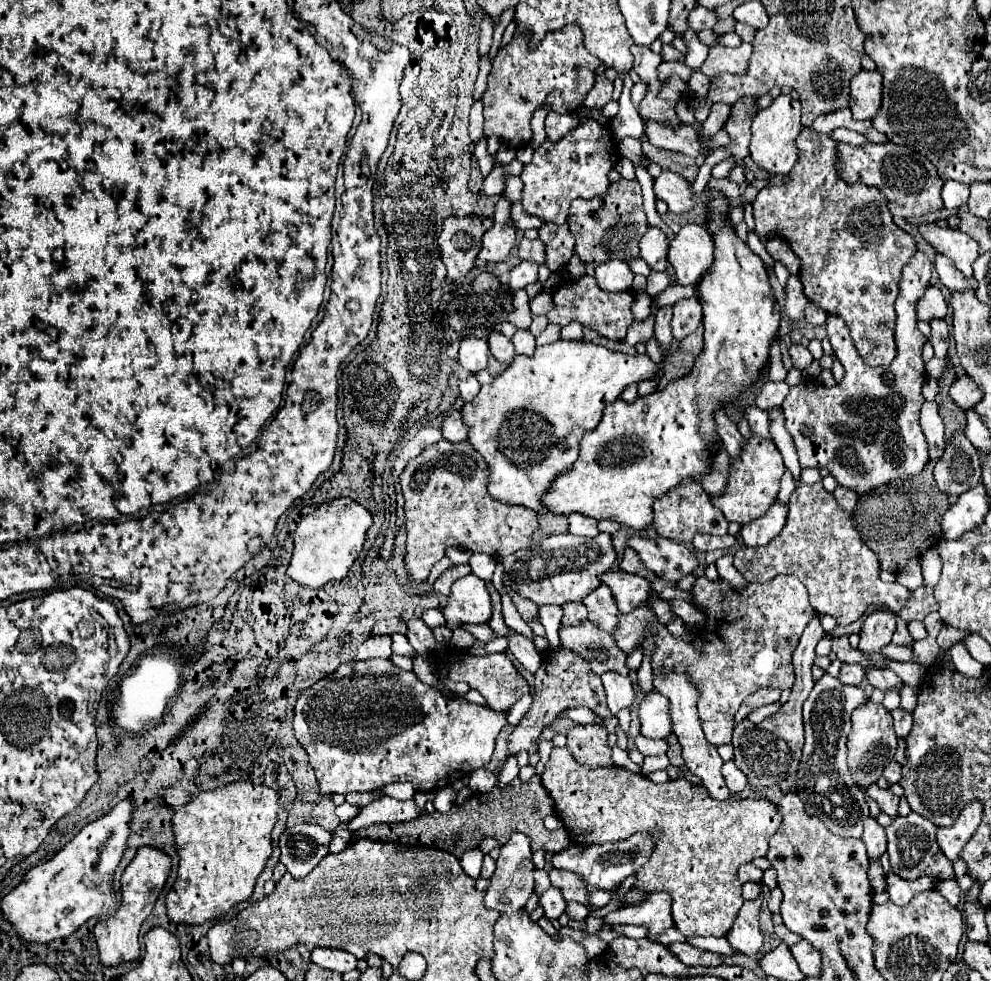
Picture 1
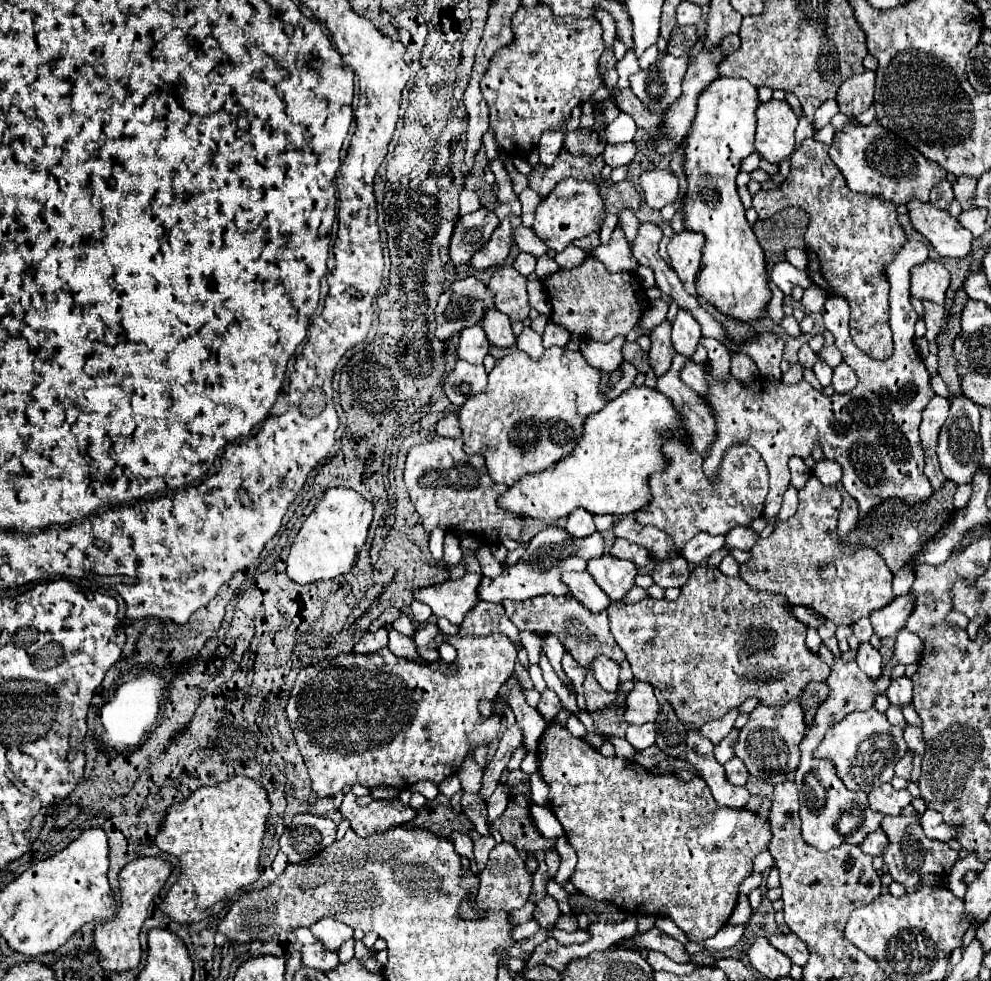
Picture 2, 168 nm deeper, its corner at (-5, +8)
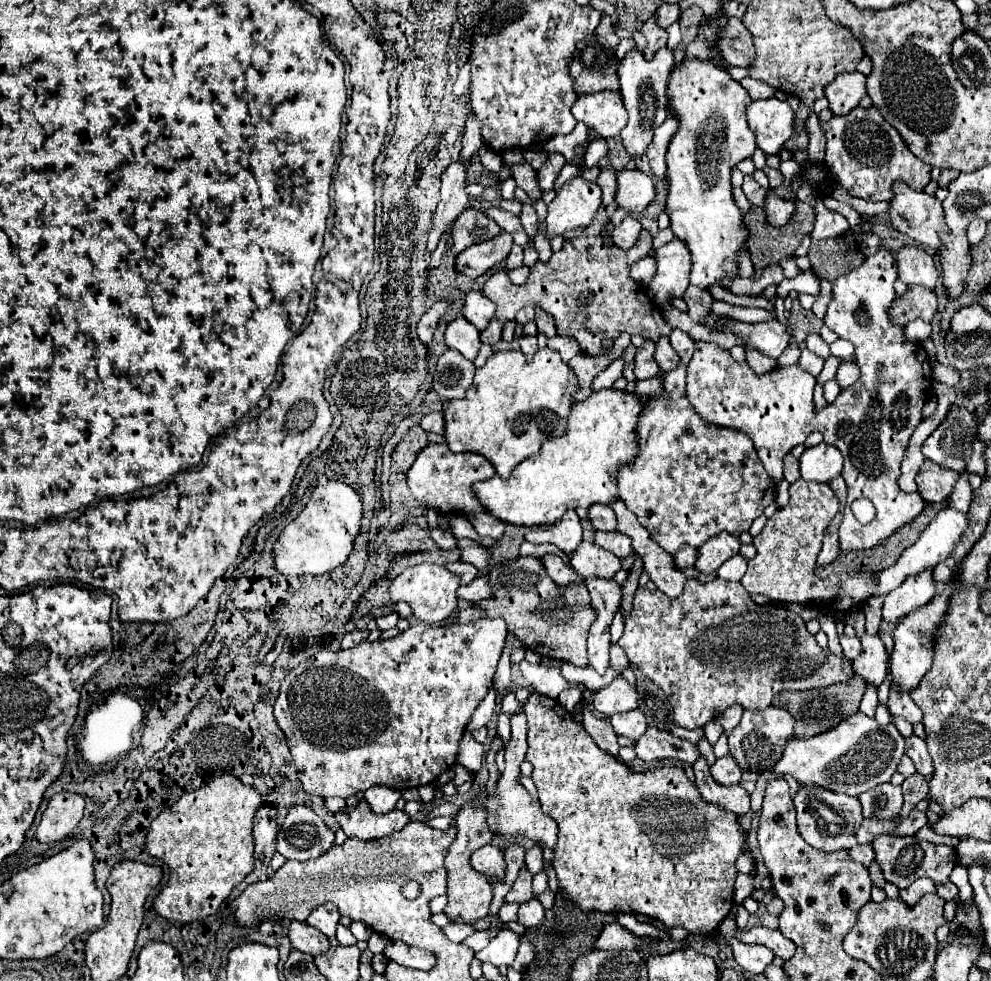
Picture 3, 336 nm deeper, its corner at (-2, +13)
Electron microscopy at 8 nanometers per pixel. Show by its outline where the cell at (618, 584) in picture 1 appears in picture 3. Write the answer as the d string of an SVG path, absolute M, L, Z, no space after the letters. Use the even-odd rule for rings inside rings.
M581 542L571 554L571 566L583 578L605 578L611 580L621 570L621 558L599 548L597 544Z

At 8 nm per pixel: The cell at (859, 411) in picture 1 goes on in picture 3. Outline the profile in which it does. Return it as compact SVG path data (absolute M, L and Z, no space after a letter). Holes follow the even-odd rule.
M885 238L883 246L875 254L867 256L863 264L833 282L833 298L825 312L825 324L839 338L849 340L855 346L855 364L861 370L861 378L853 386L841 390L837 400L825 408L815 408L815 380L797 364L757 376L751 372L747 362L735 362L731 354L717 344L695 342L695 354L687 366L689 404L707 424L747 432L775 484L783 480L783 456L797 444L803 444L813 430L819 430L825 442L843 454L843 480L849 490L843 512L845 516L839 526L839 546L843 552L873 548L897 528L919 516L925 508L925 500L919 492L903 492L897 484L905 450L911 434L923 420L921 408L931 390L927 352L917 342L907 340L905 326L893 324L889 314L889 308L897 298L893 288L899 276L895 254L903 246L905 244L897 238ZM857 308L865 308L871 316L871 324L867 328L857 324ZM857 498L869 498L873 502L877 508L873 522L859 524L853 516L851 502Z

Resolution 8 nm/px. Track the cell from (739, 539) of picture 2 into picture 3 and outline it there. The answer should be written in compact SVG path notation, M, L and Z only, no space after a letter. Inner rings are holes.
M719 532L719 536L713 536L699 548L699 558L695 562L695 568L699 572L715 572L725 560L735 556L739 552L739 538L727 532Z

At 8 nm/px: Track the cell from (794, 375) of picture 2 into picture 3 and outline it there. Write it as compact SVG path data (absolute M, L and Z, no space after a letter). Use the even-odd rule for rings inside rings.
M805 348L805 350L801 352L799 366L817 378L817 376L821 374L821 370L823 370L823 360L821 360L819 356L815 356L811 350L807 350L807 348Z

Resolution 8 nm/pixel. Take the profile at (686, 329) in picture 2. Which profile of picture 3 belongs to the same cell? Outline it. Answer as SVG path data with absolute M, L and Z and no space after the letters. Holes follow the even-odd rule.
M673 328L669 340L681 358L681 364L675 372L665 374L665 394L659 398L647 398L645 402L645 410L637 424L639 454L633 464L627 464L619 472L619 498L637 516L639 524L649 530L651 538L655 538L663 550L675 554L681 544L699 548L699 544L705 544L723 530L735 536L747 532L753 520L775 500L775 484L771 484L757 450L745 432L715 428L711 424L703 424L703 420L695 416L695 410L687 404L685 396L685 372L693 356L695 340L681 328Z

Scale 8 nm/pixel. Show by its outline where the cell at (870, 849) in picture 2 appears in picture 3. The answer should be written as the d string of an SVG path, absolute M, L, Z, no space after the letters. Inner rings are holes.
M869 842L869 844L857 844L855 848L851 848L849 850L849 854L855 858L855 860L859 860L861 864L865 864L865 866L869 866L875 858L875 850L873 850L873 844Z

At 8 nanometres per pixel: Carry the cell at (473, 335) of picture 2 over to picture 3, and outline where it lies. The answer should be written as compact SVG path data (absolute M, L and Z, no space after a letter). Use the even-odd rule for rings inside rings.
M457 316L449 322L445 332L445 342L449 348L461 352L467 360L475 360L477 352L481 348L481 334L479 330L463 316Z

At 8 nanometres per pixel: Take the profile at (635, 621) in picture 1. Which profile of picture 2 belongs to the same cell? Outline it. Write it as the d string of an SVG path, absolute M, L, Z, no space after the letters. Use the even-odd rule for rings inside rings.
M702 565L702 567L696 567L696 569L690 573L690 579L688 579L686 585L682 587L680 597L678 597L676 601L644 597L642 601L634 603L634 605L622 605L622 607L620 607L620 605L610 603L610 605L608 605L608 617L610 617L612 635L614 635L616 643L620 645L620 649L626 653L626 659L628 659L628 663L630 663L630 667L632 667L634 677L640 679L640 681L650 683L654 689L660 689L660 693L666 697L666 701L672 705L672 709L676 711L676 715L680 717L680 721L682 721L686 727L700 729L704 723L724 717L728 711L736 709L736 707L738 707L744 699L748 699L748 697L760 699L762 705L774 705L774 707L786 705L786 703L790 703L792 699L796 699L810 681L826 681L826 677L830 675L830 667L828 667L816 653L810 653L810 649L806 649L806 641L804 641L804 639L806 639L806 625L792 617L792 613L790 613L790 609L788 609L788 601L786 601L784 597L778 597L778 595L774 595L774 593L756 593L756 591L752 591L740 577L726 577L726 575L722 575L718 569L710 569L710 567L704 567L704 565Z

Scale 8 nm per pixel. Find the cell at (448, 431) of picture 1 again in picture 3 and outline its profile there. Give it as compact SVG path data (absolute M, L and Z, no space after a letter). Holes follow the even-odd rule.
M431 412L421 420L421 428L427 432L435 432L435 434L443 434L445 432L445 420L443 420L443 412Z

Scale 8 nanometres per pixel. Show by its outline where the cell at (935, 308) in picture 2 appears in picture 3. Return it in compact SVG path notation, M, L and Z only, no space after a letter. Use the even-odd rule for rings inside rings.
M911 286L905 296L899 296L891 306L891 318L895 324L909 324L915 318L931 322L937 314L937 296L923 286Z

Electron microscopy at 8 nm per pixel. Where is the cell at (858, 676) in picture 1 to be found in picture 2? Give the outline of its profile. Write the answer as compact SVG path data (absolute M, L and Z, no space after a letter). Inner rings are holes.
M862 643L858 649L858 657L856 657L860 669L870 677L870 679L878 679L884 673L884 665L882 665L882 655L878 649L874 649L870 643Z

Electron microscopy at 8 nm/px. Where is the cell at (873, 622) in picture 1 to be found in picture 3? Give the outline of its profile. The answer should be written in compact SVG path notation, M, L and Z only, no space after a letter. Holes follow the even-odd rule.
M921 572L919 576L907 578L899 588L889 592L883 602L881 616L885 622L899 622L907 612L923 608L935 596L931 572Z

